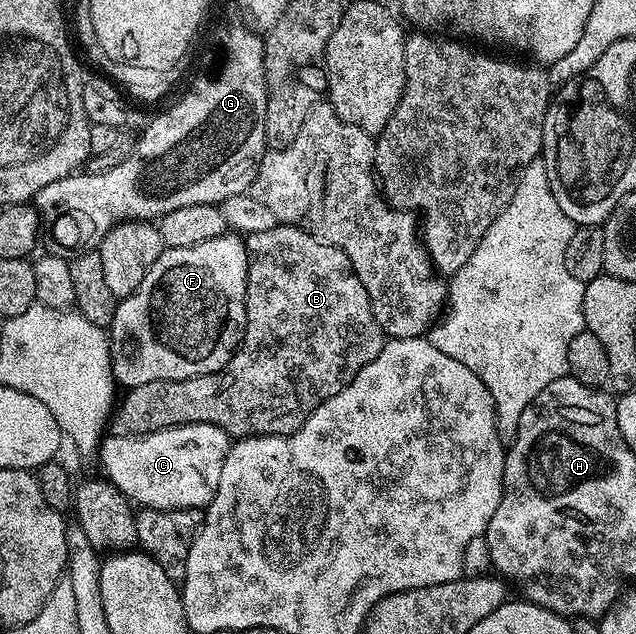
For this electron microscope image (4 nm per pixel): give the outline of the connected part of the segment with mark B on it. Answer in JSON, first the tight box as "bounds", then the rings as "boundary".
{"bounds":[108,225,384,440],"boundary":[[[279,225],[272,229],[266,229],[264,233],[252,233],[244,239],[250,264],[248,265],[248,277],[246,278],[246,328],[242,331],[242,341],[238,345],[233,357],[228,361],[225,371],[216,375],[197,375],[187,379],[173,379],[167,383],[160,381],[148,381],[148,385],[129,388],[125,392],[126,400],[119,402],[112,412],[108,427],[115,435],[147,435],[163,431],[169,427],[179,427],[189,423],[211,423],[235,440],[251,439],[254,435],[293,435],[301,429],[304,421],[320,404],[328,397],[340,393],[342,387],[346,387],[354,380],[356,373],[368,365],[380,353],[384,342],[384,336],[376,317],[372,313],[372,305],[360,277],[352,269],[352,261],[339,249],[330,243],[321,243],[313,235],[300,227],[287,227]]]}

